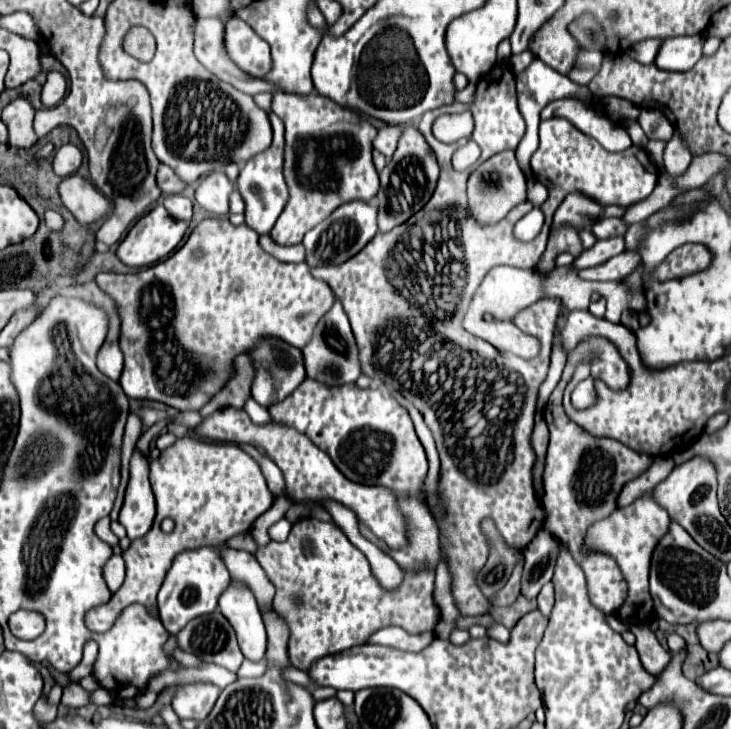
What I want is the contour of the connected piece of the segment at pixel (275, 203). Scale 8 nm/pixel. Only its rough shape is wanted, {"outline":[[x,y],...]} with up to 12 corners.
{"outline":[[283,127],[237,179],[245,223],[273,229],[287,203]]}

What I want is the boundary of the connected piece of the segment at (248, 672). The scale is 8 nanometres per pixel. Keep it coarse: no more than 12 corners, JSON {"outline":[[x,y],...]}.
{"outline":[[245,659],[237,677],[261,677],[267,659],[259,663]]}

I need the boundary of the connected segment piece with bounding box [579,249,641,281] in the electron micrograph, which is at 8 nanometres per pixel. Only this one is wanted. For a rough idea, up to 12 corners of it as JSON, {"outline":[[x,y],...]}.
{"outline":[[623,251],[579,271],[587,281],[623,281],[641,265],[639,251]]}

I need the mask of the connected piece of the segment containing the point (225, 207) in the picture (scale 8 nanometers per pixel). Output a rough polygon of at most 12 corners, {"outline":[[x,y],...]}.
{"outline":[[223,171],[199,181],[195,199],[213,217],[229,215],[233,183]]}

